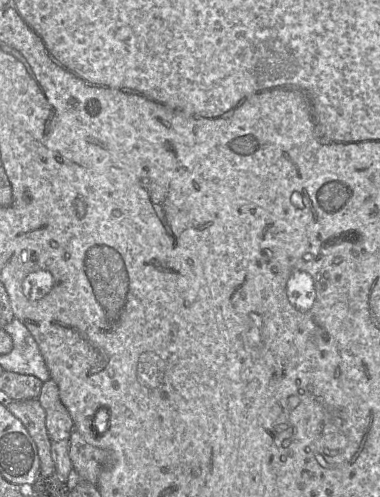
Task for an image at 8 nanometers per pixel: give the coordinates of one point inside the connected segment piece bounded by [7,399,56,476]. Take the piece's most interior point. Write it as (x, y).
(30, 412)

